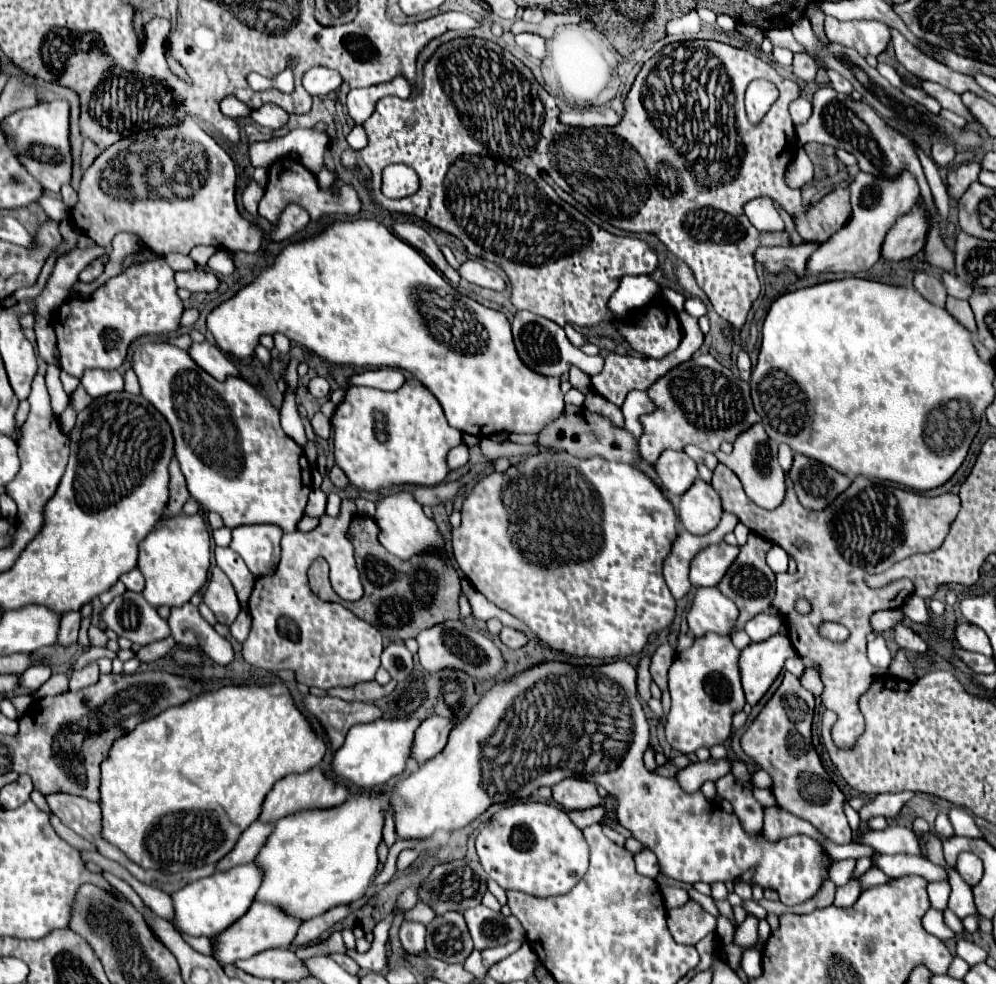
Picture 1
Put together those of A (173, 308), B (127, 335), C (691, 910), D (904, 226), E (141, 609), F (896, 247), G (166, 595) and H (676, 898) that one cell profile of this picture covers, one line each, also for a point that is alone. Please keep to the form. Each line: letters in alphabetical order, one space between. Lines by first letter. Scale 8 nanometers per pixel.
A B
C
D F
E
G
H

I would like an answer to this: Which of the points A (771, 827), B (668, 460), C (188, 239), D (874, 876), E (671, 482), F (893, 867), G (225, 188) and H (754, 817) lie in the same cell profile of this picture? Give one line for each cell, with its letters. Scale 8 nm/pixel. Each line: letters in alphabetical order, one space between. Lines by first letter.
A
B E
C G
D
F
H

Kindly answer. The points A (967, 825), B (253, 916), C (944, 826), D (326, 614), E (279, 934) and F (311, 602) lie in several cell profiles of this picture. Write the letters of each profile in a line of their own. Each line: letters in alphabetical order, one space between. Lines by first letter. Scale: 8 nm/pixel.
A
B E
C
D F

